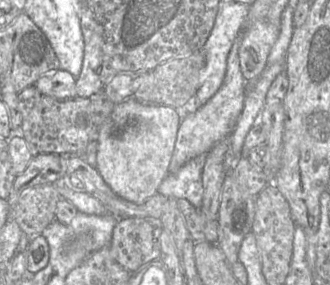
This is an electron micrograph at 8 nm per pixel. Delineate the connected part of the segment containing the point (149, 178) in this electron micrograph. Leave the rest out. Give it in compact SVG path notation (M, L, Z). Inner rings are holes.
M133 97L115 104L109 119L97 131L95 167L115 194L129 202L142 204L158 192L159 185L169 174L169 165L182 118L181 110L169 106L144 104Z

